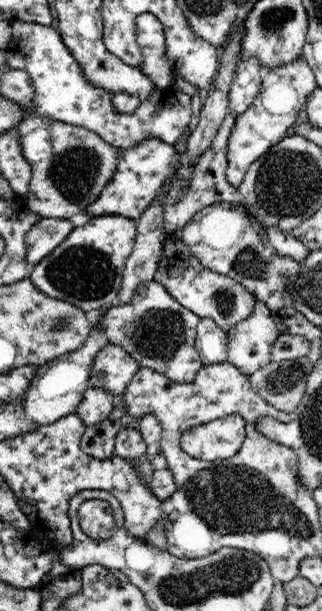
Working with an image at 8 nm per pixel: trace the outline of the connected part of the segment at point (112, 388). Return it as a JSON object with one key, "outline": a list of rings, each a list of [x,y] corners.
{"outline":[[[108,343],[96,354],[89,386],[104,389],[112,396],[123,393],[139,368],[138,362],[120,345]]]}

